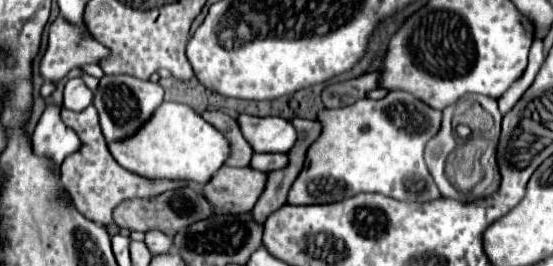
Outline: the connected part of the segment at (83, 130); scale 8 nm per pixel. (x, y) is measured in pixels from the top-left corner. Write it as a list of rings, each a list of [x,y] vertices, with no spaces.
[[[89,105],[83,111],[69,111],[69,109],[61,109],[61,119],[67,127],[71,127],[79,139],[81,139],[81,149],[73,155],[69,155],[63,165],[61,165],[61,183],[67,189],[67,193],[71,193],[71,199],[75,203],[75,209],[85,215],[87,219],[99,223],[99,225],[111,225],[113,223],[113,209],[127,201],[127,199],[143,199],[143,197],[157,197],[161,193],[165,193],[167,189],[175,189],[183,183],[177,181],[149,181],[143,179],[135,173],[129,173],[127,169],[123,169],[109,153],[107,143],[103,139],[101,127],[99,127],[99,115],[97,109],[93,105]]]

